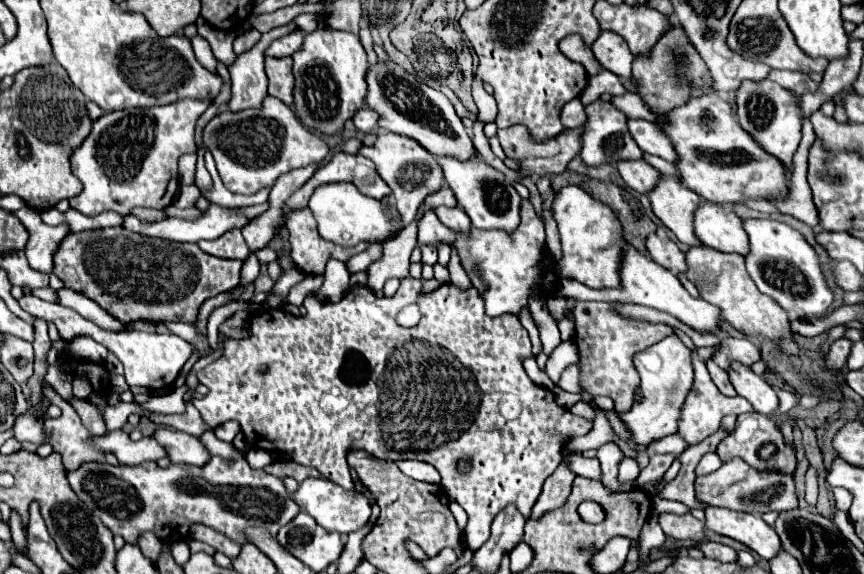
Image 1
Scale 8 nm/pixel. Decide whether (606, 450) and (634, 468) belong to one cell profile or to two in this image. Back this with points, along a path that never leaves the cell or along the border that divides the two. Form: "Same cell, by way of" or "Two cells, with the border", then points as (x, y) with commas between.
Two cells, with the border (625, 458), (623, 458), (622, 462), (619, 464), (619, 480), (621, 482), (636, 480)

